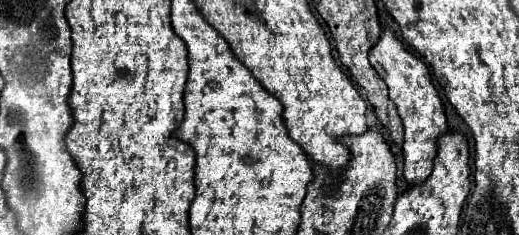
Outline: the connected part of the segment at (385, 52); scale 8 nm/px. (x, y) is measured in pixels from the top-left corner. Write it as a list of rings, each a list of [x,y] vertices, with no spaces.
[[[382,29],[378,43],[370,49],[370,63],[376,73],[386,81],[390,99],[394,101],[398,115],[404,125],[404,177],[408,185],[416,185],[424,181],[432,173],[432,163],[436,157],[436,139],[448,131],[446,115],[442,101],[430,81],[430,71],[426,63],[414,57],[404,45],[396,39],[392,29]]]

